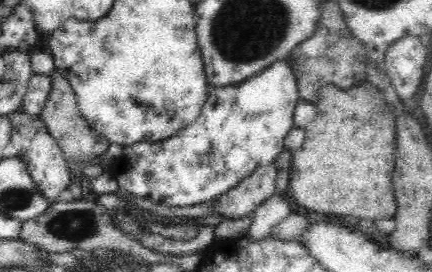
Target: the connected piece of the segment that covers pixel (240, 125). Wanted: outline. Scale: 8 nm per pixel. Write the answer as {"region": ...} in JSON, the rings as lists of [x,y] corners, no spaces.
{"region":[[[284,59],[272,62],[270,66],[260,70],[260,73],[242,83],[223,88],[211,87],[200,116],[194,122],[166,140],[126,146],[123,155],[113,161],[110,172],[120,189],[151,199],[155,203],[185,207],[214,200],[219,194],[227,193],[228,189],[251,175],[255,169],[274,163],[279,153],[284,151],[284,139],[293,128],[294,109],[300,99],[297,93],[298,82],[294,69]]]}

